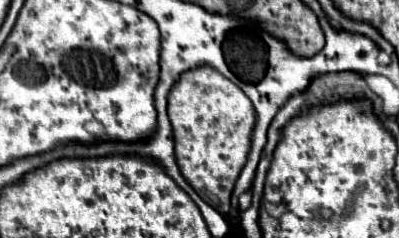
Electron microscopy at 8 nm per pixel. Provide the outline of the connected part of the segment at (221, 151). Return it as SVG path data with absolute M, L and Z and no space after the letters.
M198 66L180 74L168 94L168 118L176 134L176 158L184 166L184 178L198 190L202 200L230 214L234 182L246 162L254 128L254 108L248 96L212 66Z

